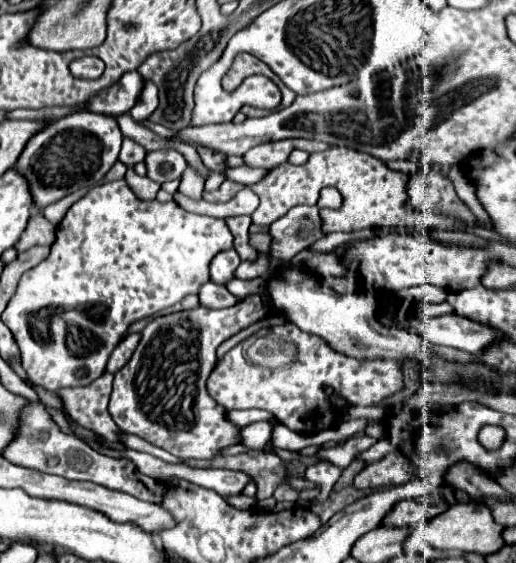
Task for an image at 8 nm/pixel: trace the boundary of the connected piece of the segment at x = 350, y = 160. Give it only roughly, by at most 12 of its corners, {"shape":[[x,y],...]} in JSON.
{"shape":[[349,148],[281,164],[251,190],[269,226],[333,186],[325,234],[381,226],[467,228],[407,212],[407,174]]}

